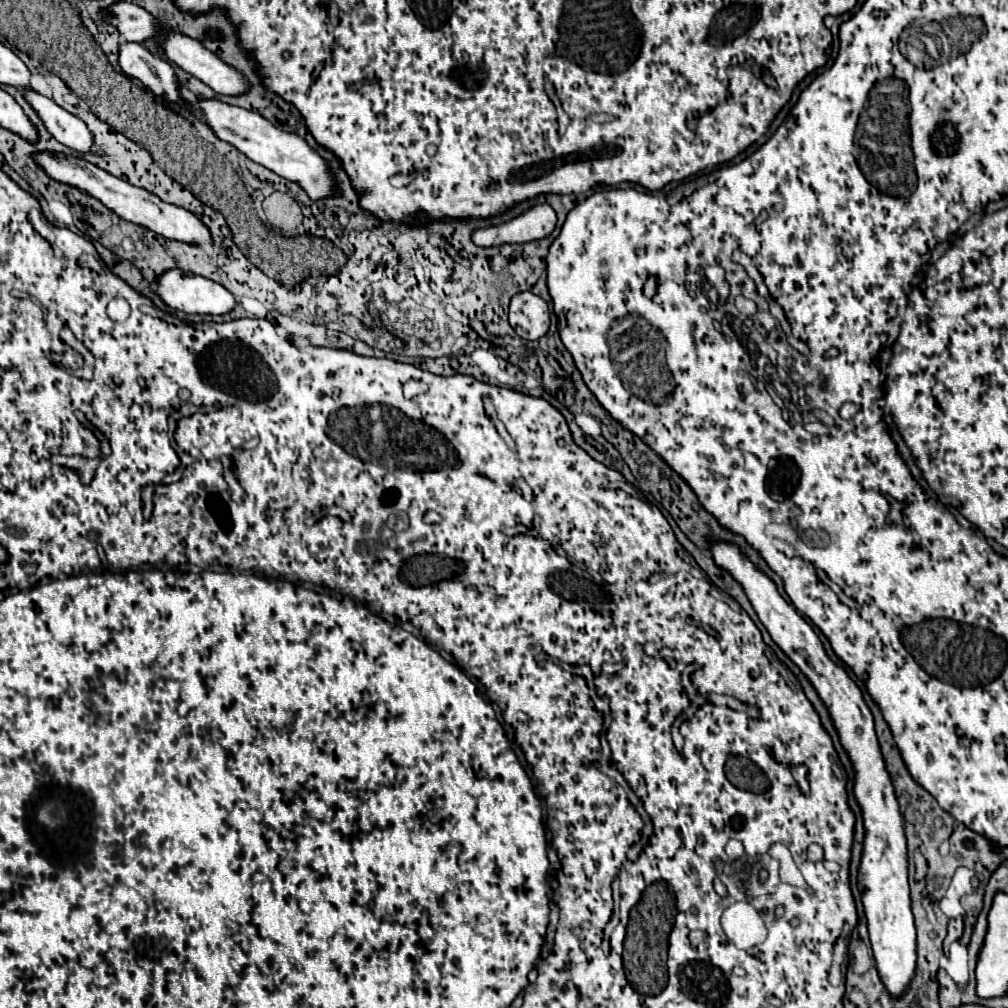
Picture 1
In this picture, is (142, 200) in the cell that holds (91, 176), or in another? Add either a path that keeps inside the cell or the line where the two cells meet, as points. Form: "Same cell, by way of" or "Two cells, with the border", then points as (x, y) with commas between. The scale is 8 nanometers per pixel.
Same cell, by way of (108, 194)

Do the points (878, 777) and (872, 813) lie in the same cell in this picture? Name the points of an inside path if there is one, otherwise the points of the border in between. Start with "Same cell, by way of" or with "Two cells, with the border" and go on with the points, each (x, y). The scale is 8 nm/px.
Same cell, by way of (876, 795)

